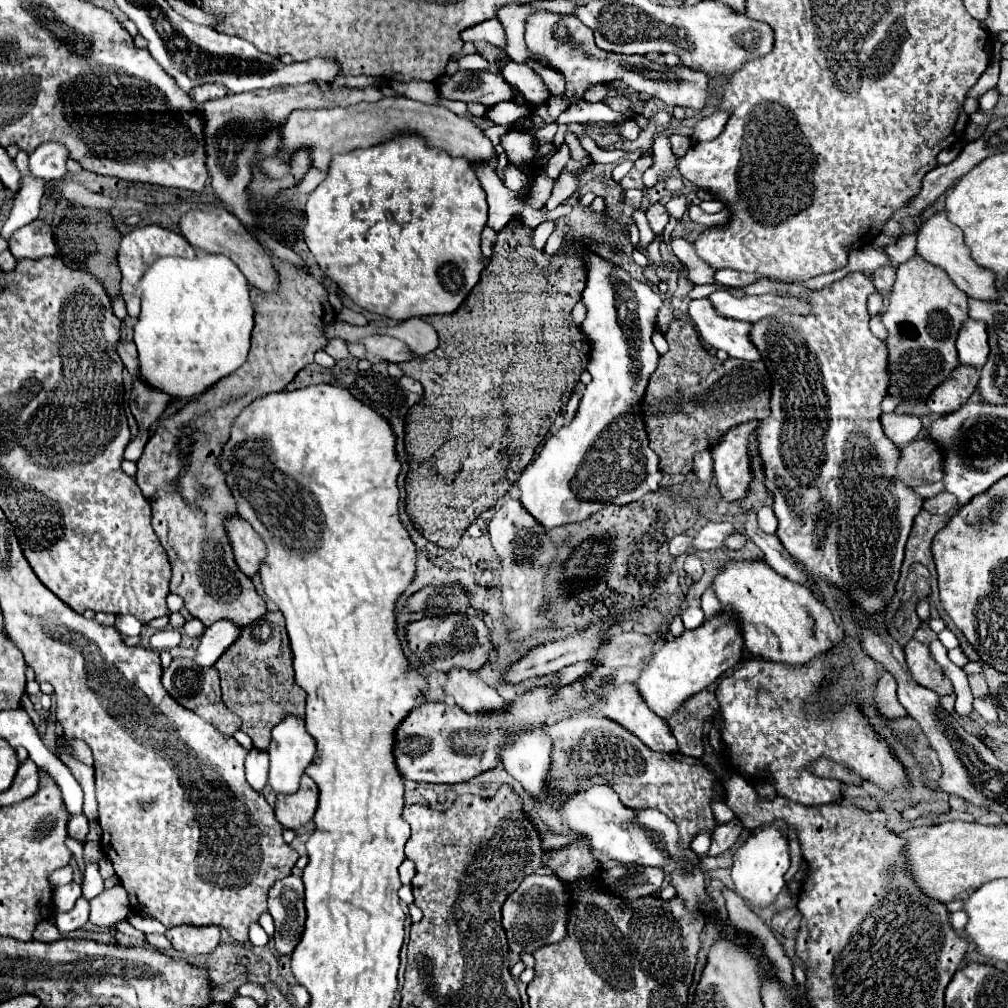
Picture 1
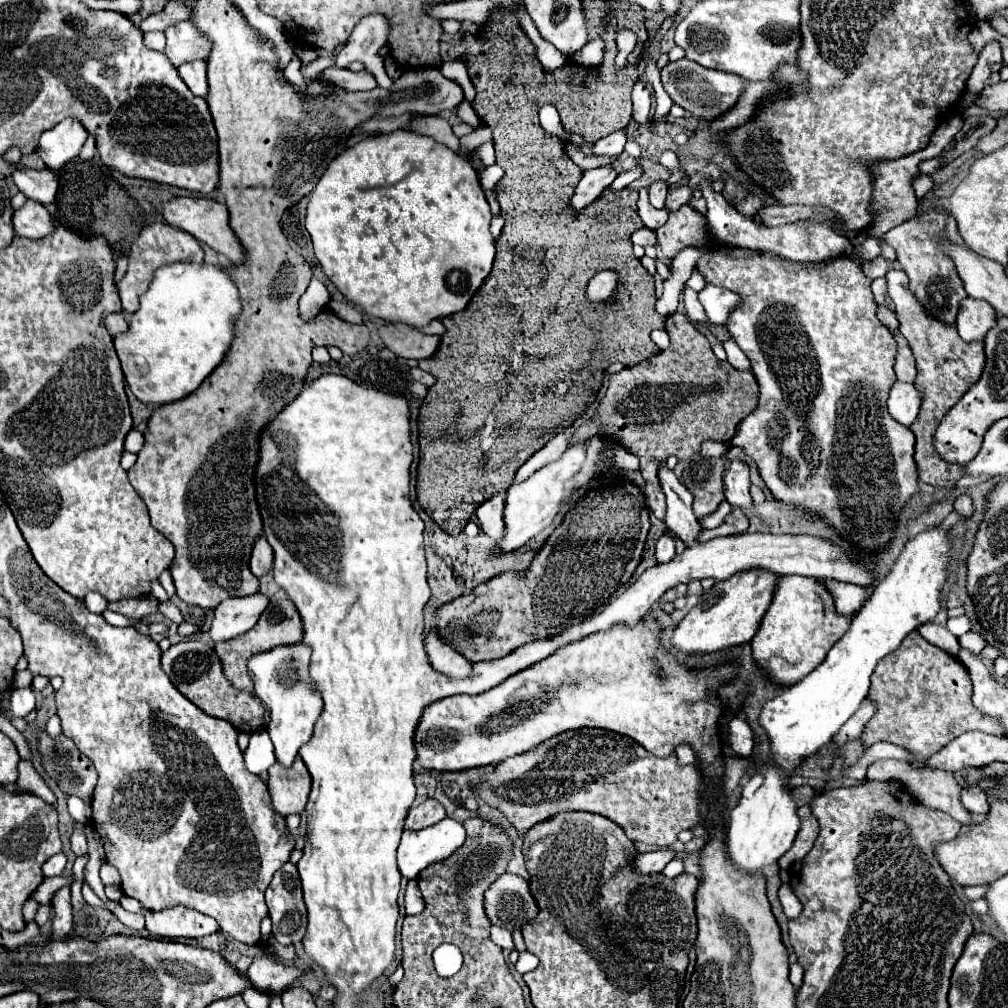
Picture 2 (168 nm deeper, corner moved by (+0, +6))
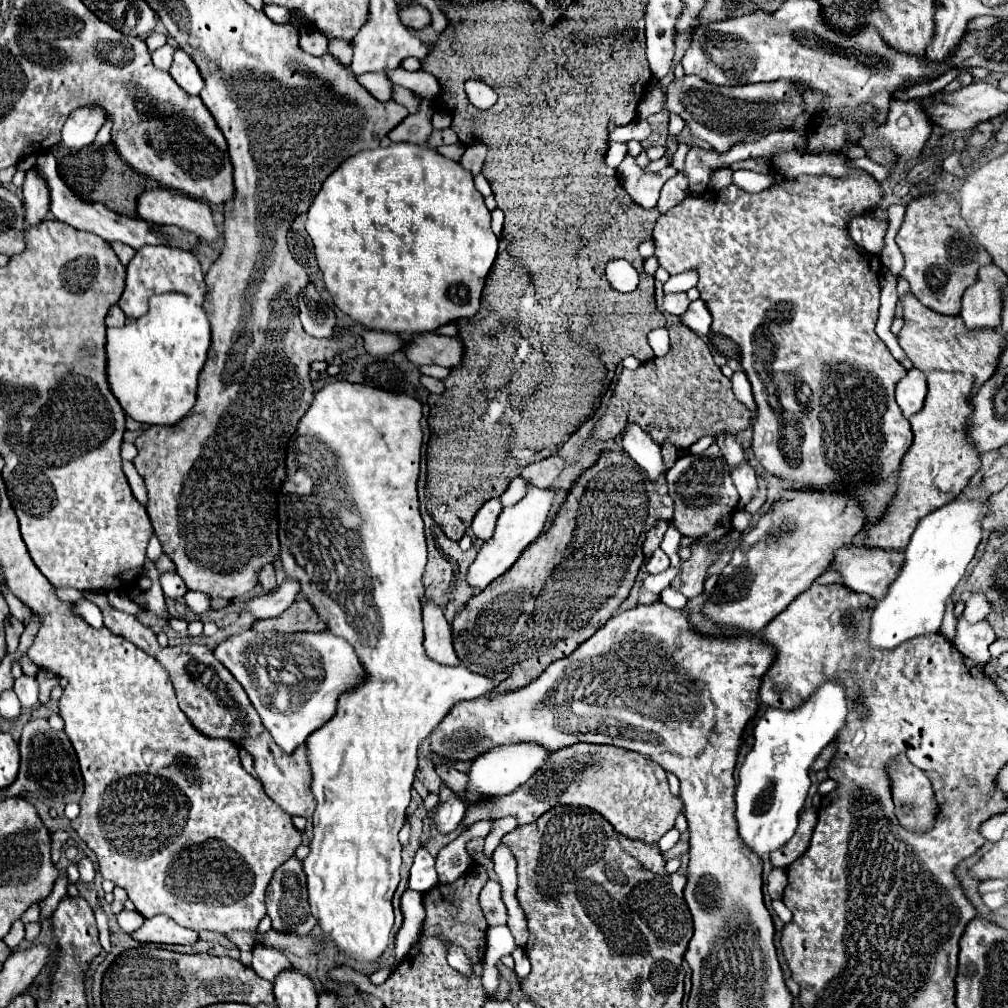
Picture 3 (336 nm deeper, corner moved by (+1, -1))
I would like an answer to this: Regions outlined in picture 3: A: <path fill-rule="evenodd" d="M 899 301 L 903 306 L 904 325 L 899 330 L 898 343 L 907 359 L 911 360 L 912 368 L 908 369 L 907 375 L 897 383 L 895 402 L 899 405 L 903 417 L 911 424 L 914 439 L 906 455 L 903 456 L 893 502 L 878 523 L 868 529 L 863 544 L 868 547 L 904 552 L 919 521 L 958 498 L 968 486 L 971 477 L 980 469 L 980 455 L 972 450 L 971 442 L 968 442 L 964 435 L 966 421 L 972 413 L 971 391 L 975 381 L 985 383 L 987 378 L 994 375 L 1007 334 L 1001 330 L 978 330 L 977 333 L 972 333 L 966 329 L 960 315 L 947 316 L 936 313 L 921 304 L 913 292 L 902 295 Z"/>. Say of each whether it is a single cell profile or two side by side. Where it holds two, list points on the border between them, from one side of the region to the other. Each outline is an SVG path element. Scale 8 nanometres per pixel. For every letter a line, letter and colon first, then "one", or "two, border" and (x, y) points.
A: two, border (912, 368), (916, 368), (925, 377), (927, 394), (922, 407), (908, 420)

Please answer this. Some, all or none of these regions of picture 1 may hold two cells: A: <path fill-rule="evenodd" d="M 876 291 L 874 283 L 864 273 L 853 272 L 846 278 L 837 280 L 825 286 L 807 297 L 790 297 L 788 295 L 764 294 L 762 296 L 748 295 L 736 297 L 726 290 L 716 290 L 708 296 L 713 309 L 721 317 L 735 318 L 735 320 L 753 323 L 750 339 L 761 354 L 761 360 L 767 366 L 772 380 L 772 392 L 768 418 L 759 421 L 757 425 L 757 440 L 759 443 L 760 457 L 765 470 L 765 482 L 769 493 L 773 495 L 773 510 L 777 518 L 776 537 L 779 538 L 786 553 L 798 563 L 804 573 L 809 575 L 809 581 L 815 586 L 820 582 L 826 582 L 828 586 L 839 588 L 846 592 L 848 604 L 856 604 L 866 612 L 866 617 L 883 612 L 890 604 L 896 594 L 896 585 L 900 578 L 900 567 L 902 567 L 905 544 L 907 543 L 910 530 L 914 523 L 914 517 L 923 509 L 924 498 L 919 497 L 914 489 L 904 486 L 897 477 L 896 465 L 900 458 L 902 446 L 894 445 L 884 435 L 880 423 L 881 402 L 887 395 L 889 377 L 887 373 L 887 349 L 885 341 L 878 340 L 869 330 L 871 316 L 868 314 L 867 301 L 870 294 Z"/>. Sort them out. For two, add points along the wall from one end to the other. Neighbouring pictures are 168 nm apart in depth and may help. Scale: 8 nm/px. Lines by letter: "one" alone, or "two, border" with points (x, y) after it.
A: two, border (802, 298), (812, 304), (809, 313), (778, 312), (768, 317), (760, 318), (753, 323)

